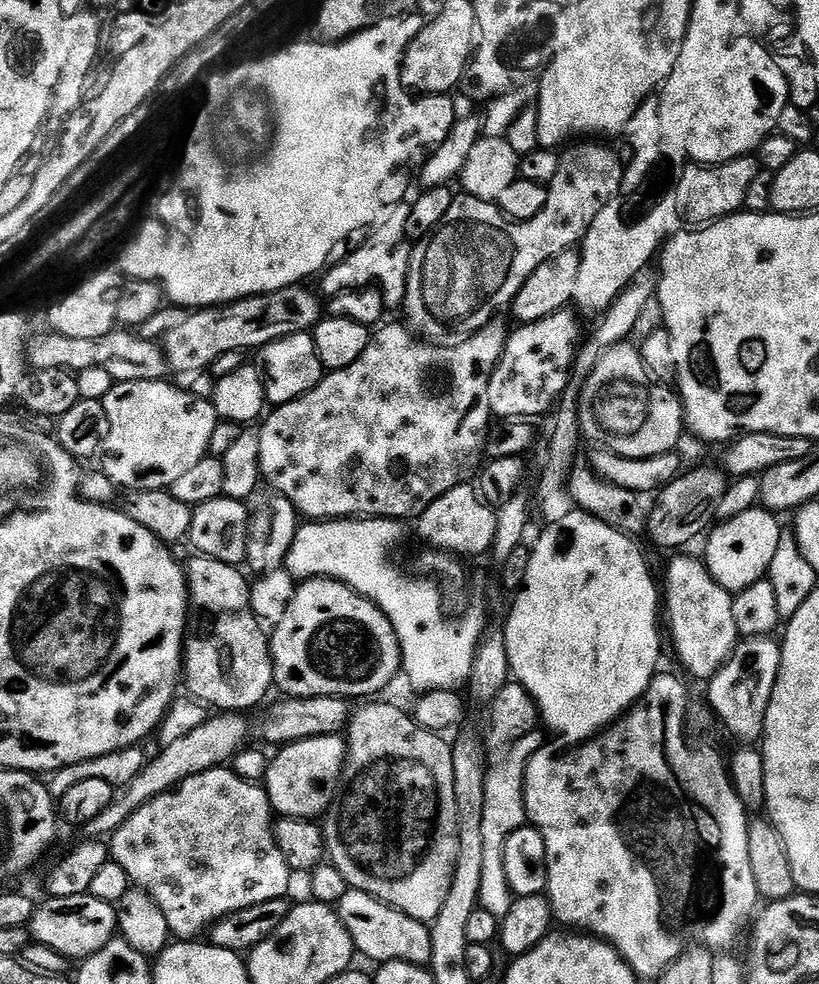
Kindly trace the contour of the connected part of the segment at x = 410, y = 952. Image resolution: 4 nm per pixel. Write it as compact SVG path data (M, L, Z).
M349 888L338 905L340 920L350 934L355 951L375 962L401 960L425 966L432 963L432 929L425 921L415 920L398 909L391 908L370 894Z

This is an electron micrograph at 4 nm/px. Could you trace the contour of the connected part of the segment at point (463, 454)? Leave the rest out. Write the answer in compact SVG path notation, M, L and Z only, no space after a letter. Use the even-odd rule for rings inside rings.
M504 314L489 315L489 320L473 336L468 336L465 340L450 345L449 348L435 348L432 344L423 344L422 341L416 340L417 333L411 327L408 329L400 324L385 323L379 329L381 332L377 336L375 333L369 339L368 348L362 354L362 358L358 358L358 362L337 372L329 371L317 388L301 396L299 400L273 407L267 413L263 421L264 428L259 429L261 477L267 483L269 480L276 487L275 491L285 496L296 507L301 517L312 522L323 522L329 518L387 518L404 522L407 521L407 516L419 517L420 513L425 512L435 500L442 498L460 484L471 481L481 467L484 441L488 439L488 429L493 419L488 397L488 383L492 377L492 369L500 361L500 356L504 352L504 343L510 335L509 317L502 315Z

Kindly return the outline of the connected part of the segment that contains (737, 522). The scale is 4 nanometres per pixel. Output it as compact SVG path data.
M757 506L746 510L746 514L738 514L738 518L730 518L723 522L717 523L716 529L709 531L708 545L704 548L702 559L708 566L708 572L711 576L721 584L727 592L733 594L746 590L750 586L754 586L754 582L765 579L768 575L768 567L774 558L774 550L778 550L778 542L782 525L779 524L777 517L769 512L763 506Z

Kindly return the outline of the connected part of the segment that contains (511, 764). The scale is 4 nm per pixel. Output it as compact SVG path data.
M537 730L531 732L530 734L526 734L522 738L513 740L511 744L507 745L507 747L503 749L504 753L502 753L501 756L493 762L493 764L491 761L490 767L487 769L487 771L485 771L484 774L484 809L482 810L482 882L480 883L480 899L478 904L481 909L485 908L485 910L489 912L487 915L496 922L501 922L506 918L506 914L510 912L510 908L514 899L514 893L512 891L512 887L510 886L510 882L506 882L506 862L504 861L504 847L506 846L506 838L510 838L510 834L514 834L514 830L523 828L529 823L528 811L526 810L526 802L524 801L524 771L528 765L529 758L531 758L534 753L539 752L541 748L545 747L546 740L544 740L543 735L545 736L543 731Z

